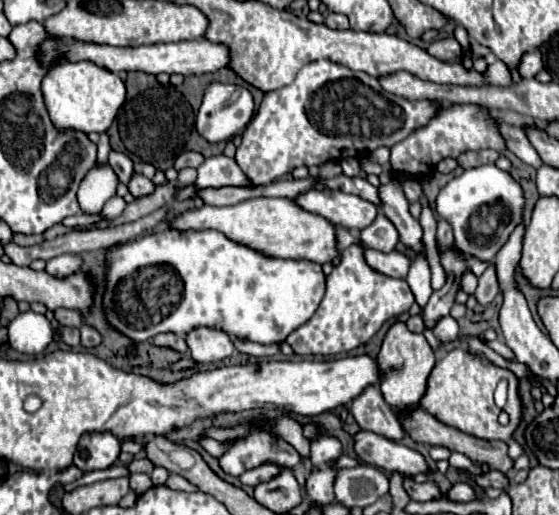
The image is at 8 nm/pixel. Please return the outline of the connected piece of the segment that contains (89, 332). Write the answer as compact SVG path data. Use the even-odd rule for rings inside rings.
M84 323L80 327L80 331L82 331L82 345L84 347L96 347L96 345L102 343L102 335L94 327L90 327L90 325Z

